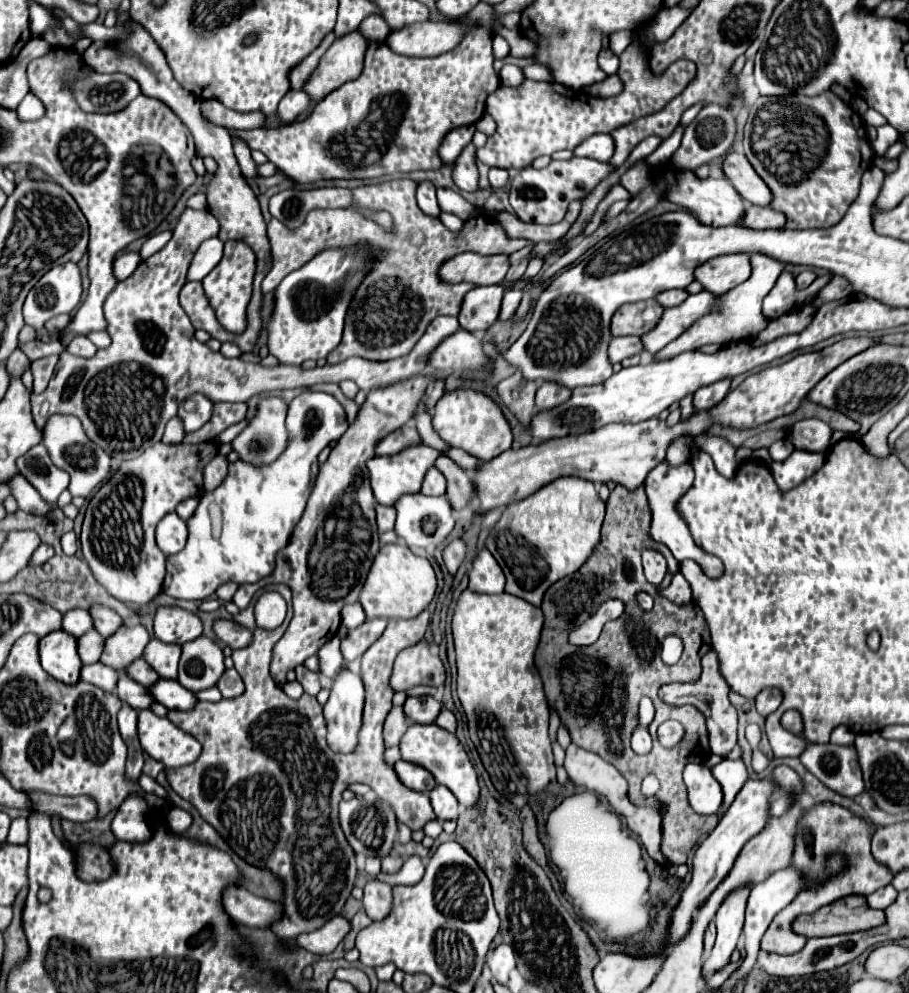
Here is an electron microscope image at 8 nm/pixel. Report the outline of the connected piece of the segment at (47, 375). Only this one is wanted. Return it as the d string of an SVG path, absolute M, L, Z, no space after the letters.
M51 355L33 361L33 393L43 393L43 389L47 387L58 361L58 355Z

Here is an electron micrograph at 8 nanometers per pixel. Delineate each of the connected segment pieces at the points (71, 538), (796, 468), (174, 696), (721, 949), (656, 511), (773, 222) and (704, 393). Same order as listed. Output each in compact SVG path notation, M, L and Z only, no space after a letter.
M73 531L71 533L65 533L61 537L61 547L63 547L63 553L65 555L75 555L75 551L77 551L77 537L75 537Z
M795 451L787 461L783 463L773 463L771 473L775 477L775 483L779 489L787 491L803 483L805 479L811 477L818 471L825 462L823 453L809 453L807 451Z
M159 679L149 687L149 693L153 695L153 699L161 705L165 705L167 709L179 709L179 711L187 711L189 707L195 707L197 699L189 689L183 689L183 685L179 685L179 681L167 681L167 679Z
M743 885L743 887L737 887L735 891L731 891L723 899L723 903L715 915L717 941L715 941L711 955L705 961L705 967L703 967L705 977L713 975L717 969L723 969L729 963L729 957L731 957L733 949L737 947L737 941L739 941L739 935L743 929L749 893L751 893L751 885Z
M665 461L659 463L649 475L647 475L647 481L645 481L645 491L647 491L647 499L649 499L649 507L651 507L651 513L653 513L653 521L651 521L651 537L659 543L665 543L671 553L675 555L677 561L685 561L685 559L695 559L704 564L704 572L711 578L718 578L724 572L724 566L719 558L701 551L701 547L697 547L697 543L693 541L691 537L691 531L685 523L685 519L681 517L679 509L677 509L677 501L679 497L691 487L693 483L693 471L689 465L683 465L683 467L669 467Z
M745 205L745 213L741 219L743 227L749 229L783 229L785 217L781 213L775 213L769 207L757 207L757 205Z
M731 377L723 379L723 381L715 381L713 385L705 385L701 387L695 397L693 397L693 407L697 411L703 411L703 409L711 409L713 405L717 405L729 391L729 385L731 385Z

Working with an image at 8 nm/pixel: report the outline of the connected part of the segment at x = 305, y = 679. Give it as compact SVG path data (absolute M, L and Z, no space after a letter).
M303 665L295 667L295 673L297 673L297 681L303 685L307 695L317 695L321 691L321 683L319 683L319 675L317 673L305 669Z

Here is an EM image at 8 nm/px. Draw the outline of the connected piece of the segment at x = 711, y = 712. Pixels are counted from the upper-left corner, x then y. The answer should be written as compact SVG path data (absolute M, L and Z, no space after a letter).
M709 651L703 657L703 673L699 681L695 683L669 683L659 689L659 697L669 706L681 706L685 704L695 705L707 719L707 733L709 733L709 747L717 755L727 755L737 745L737 713L735 707L729 701L729 687L723 683L723 675L719 673L719 661L715 657L715 651Z

